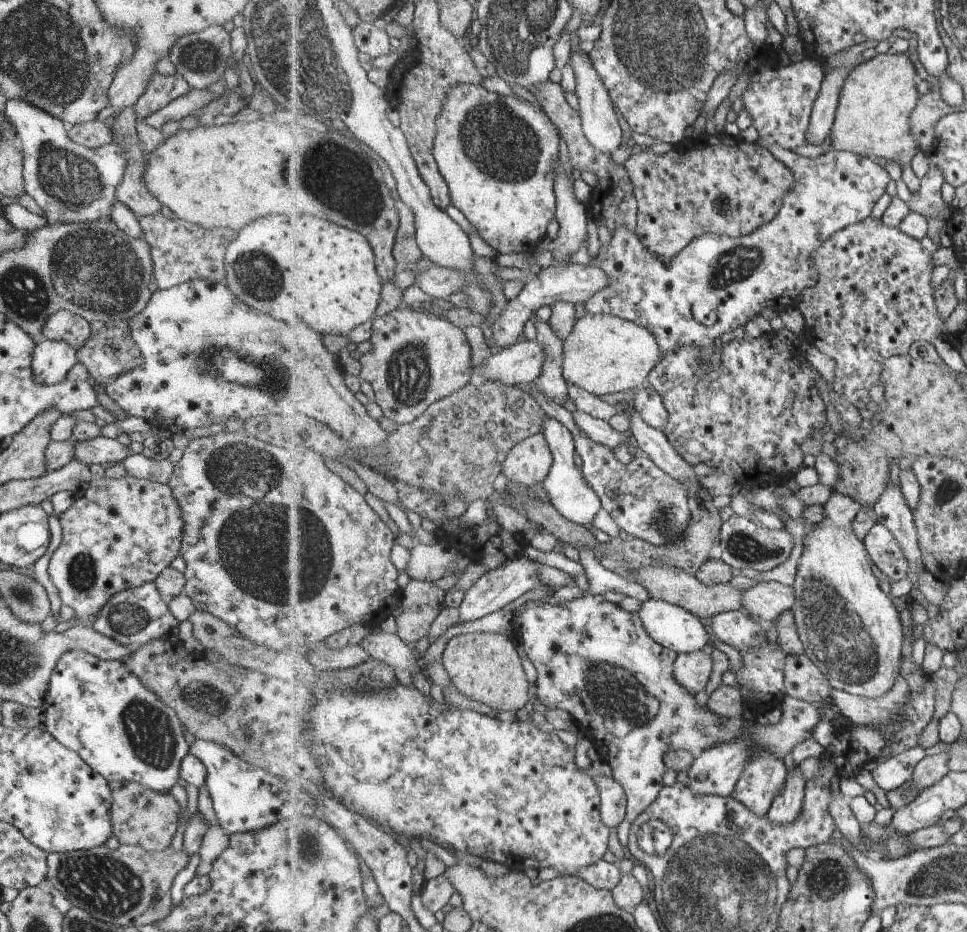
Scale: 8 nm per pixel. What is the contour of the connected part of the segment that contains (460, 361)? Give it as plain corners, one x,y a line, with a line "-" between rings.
415,305
406,309
397,309
386,317
374,319
375,335
371,339
374,346
360,356
362,371
360,381
368,384
373,391
376,404
381,408
383,416
401,425
410,425
419,419
437,402
464,390
472,381
474,368
472,365
472,347
465,330
461,329
437,313
416,309

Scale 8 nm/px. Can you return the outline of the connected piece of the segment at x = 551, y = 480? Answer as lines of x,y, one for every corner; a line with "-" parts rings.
547,417
541,433
545,436
554,455
552,470
543,483
552,501
551,504
559,510
561,515
579,525
592,524
597,514
602,510
602,503
593,488
587,484
582,472
579,472
575,466
576,443
572,431
568,430
566,425
559,420

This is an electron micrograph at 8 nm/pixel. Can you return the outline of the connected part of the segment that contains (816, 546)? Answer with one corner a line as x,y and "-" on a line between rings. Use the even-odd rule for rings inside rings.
822,453
816,458
816,465
814,468
818,473
820,483
829,487
831,494
828,501
822,506
822,509
824,510
824,519
816,525
806,527
806,535
804,536
804,551
802,552
802,556
798,562
796,581
793,585
797,598
794,606
792,607
792,612
796,618
798,632
800,638
804,642
806,656
811,658
811,660
813,660
813,662
815,662
815,664
821,668
821,671
827,676
827,678
829,678
832,687
837,687
841,690
845,690
845,692
849,692
861,697
883,697
892,689
894,689
895,684
897,684
897,678
900,676
899,666
901,666
901,662
903,661
904,657
903,646
905,637
903,637
903,626
901,626
899,612
897,611
897,608
893,606
893,602
890,600
891,596
889,594
885,594
885,592
881,590
881,586
879,586
879,580
877,579
877,576
875,576
875,572
873,572
874,563
869,557
869,552
867,552
864,542
859,540
860,538
857,538
857,534
855,534
855,530
853,530
853,522
855,522
855,518
857,518
859,510
868,505
861,505
857,500
854,500
851,496
841,493
837,489
838,483
841,481
841,468
839,467
839,464
836,462
835,458
831,458
831,456
827,456
827,454

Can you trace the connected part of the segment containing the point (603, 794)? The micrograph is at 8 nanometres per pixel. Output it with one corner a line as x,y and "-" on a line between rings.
593,777
600,791
601,820
608,828
618,828
627,815
627,796
612,777

